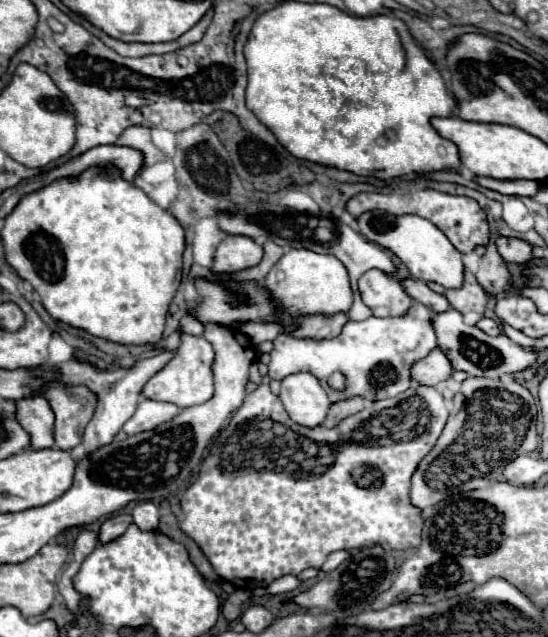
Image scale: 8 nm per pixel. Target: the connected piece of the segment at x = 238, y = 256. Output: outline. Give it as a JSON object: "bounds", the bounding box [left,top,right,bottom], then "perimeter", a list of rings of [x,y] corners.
{"bounds":[213,236,263,274],"perimeter":[[[225,236],[217,246],[213,272],[215,274],[233,274],[257,266],[263,258],[263,248],[247,236]]]}

